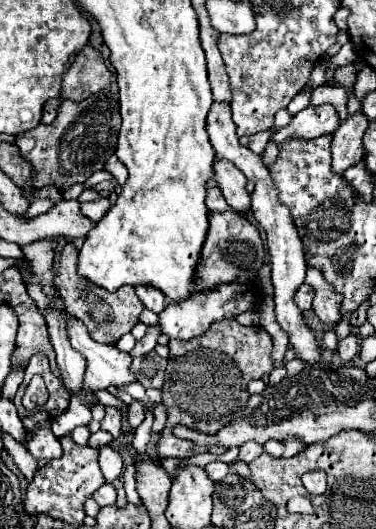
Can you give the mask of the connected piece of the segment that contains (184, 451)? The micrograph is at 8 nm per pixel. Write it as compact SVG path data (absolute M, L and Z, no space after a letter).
M235 319L215 321L207 333L191 341L171 339L171 355L165 369L165 385L161 389L169 419L155 447L157 457L185 459L193 451L193 443L181 441L169 431L169 427L173 425L185 425L203 433L215 433L217 429L227 425L235 411L241 409L249 399L247 383L251 379L261 379L263 373L273 371L271 347L271 335L263 327L243 327Z

